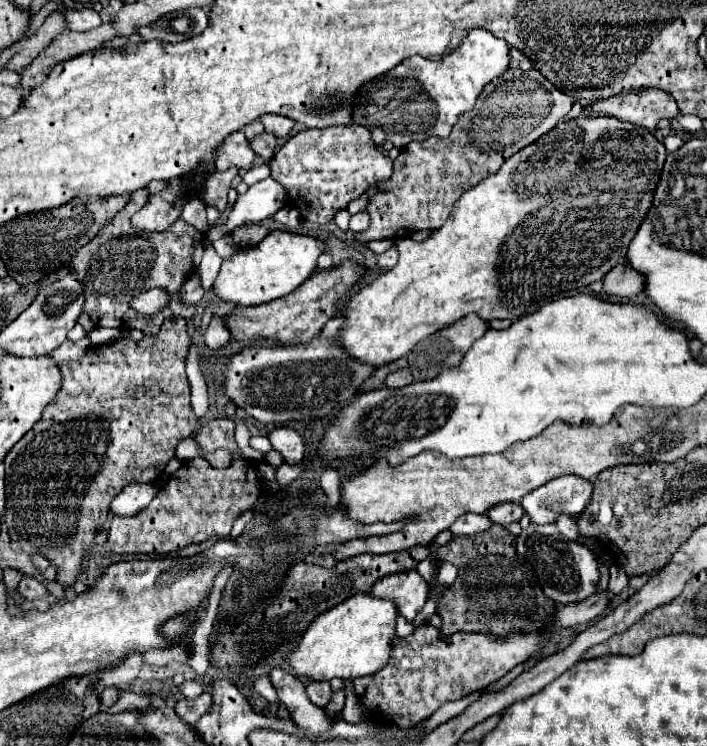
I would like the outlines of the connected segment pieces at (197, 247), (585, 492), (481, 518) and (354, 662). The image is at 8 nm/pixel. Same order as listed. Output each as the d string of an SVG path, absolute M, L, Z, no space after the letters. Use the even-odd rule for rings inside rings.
M137 190L131 194L131 202L101 230L79 254L75 256L75 262L71 264L71 270L79 274L79 280L85 286L85 306L83 312L91 316L93 324L105 326L105 328L127 328L127 330L141 330L145 336L153 336L159 332L161 322L171 316L183 316L193 318L197 312L197 304L185 304L181 300L181 286L185 284L187 276L195 272L203 258L203 234L199 234L193 226L183 222L183 218L175 220L171 228L165 232L141 232L131 226L131 216L147 202L149 192ZM163 286L165 290L171 290L171 306L163 310L163 314L157 314L155 318L147 318L143 314L135 314L131 310L129 302L135 294Z
M559 476L523 496L521 506L535 524L553 524L559 514L579 516L593 492L593 482L579 476Z
M467 513L460 516L449 528L455 536L475 536L490 528L492 522L486 514Z
M357 594L341 602L339 606L323 612L321 618L307 628L301 636L299 646L291 652L289 664L297 672L297 676L305 676L311 680L333 680L333 678L359 678L367 674L375 674L383 666L387 666L391 658L391 644L395 634L395 618L397 606L389 600L381 600L367 594Z

